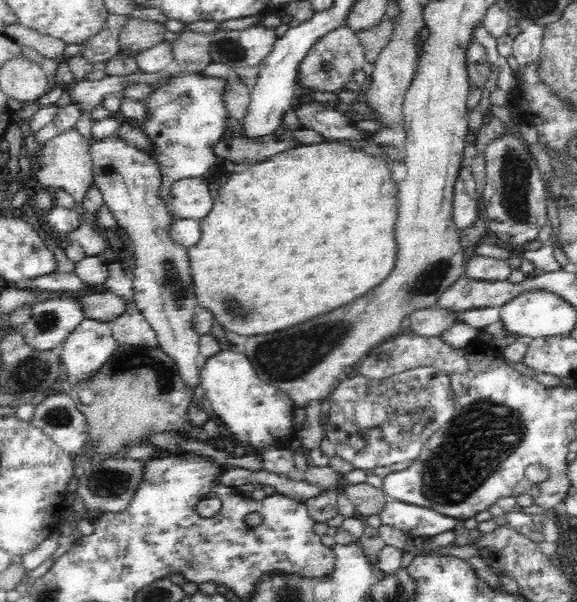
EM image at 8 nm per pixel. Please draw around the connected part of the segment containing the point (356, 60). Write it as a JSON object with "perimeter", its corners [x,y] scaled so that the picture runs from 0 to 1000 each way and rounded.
{"perimeter":[[[601,42],[589,43],[556,60],[536,80],[518,108],[518,136],[530,148],[542,151],[581,153],[612,131],[614,121],[627,115],[633,101],[633,81],[617,53]]]}

